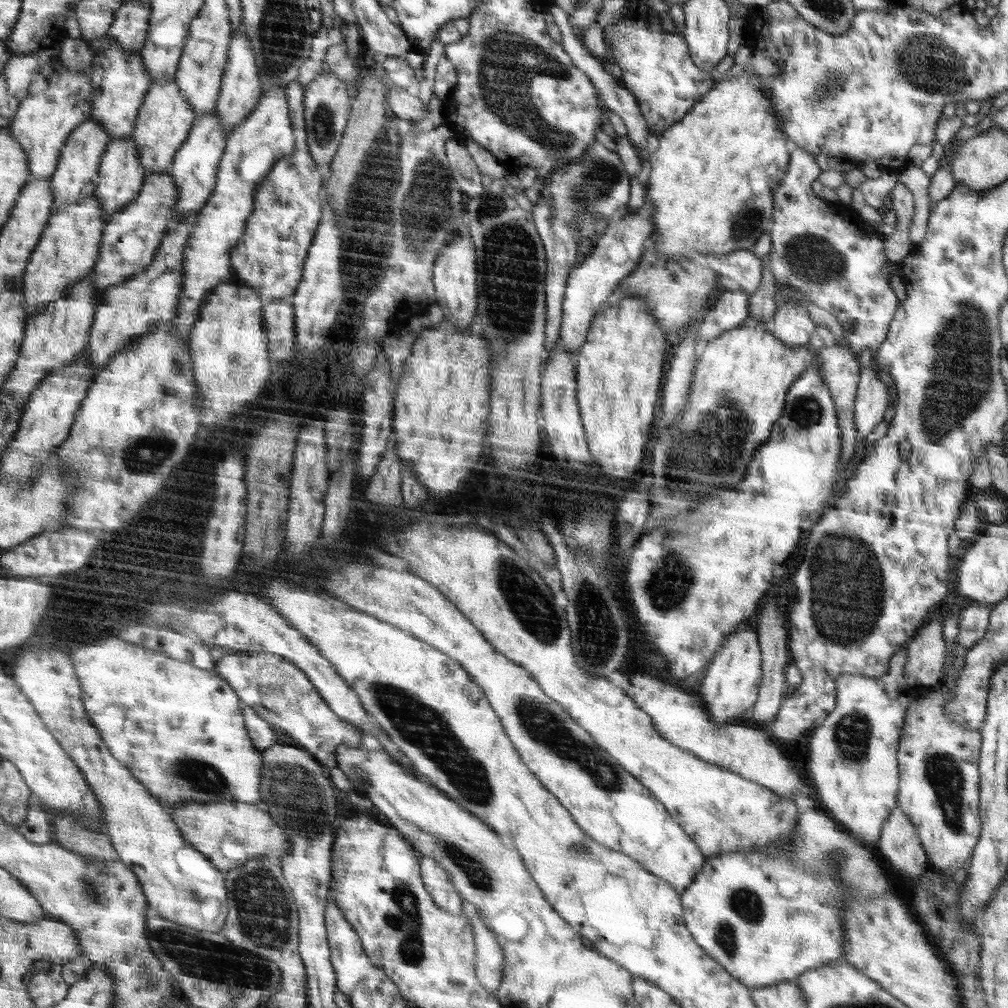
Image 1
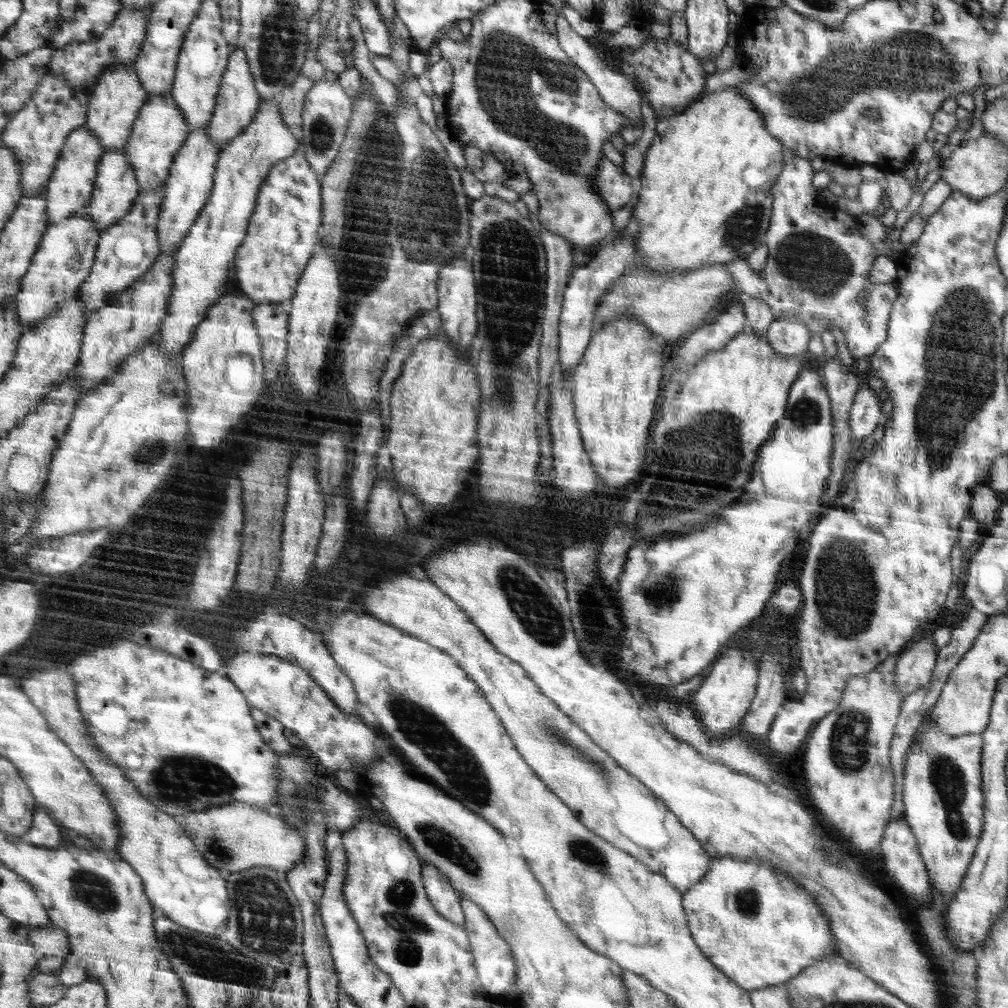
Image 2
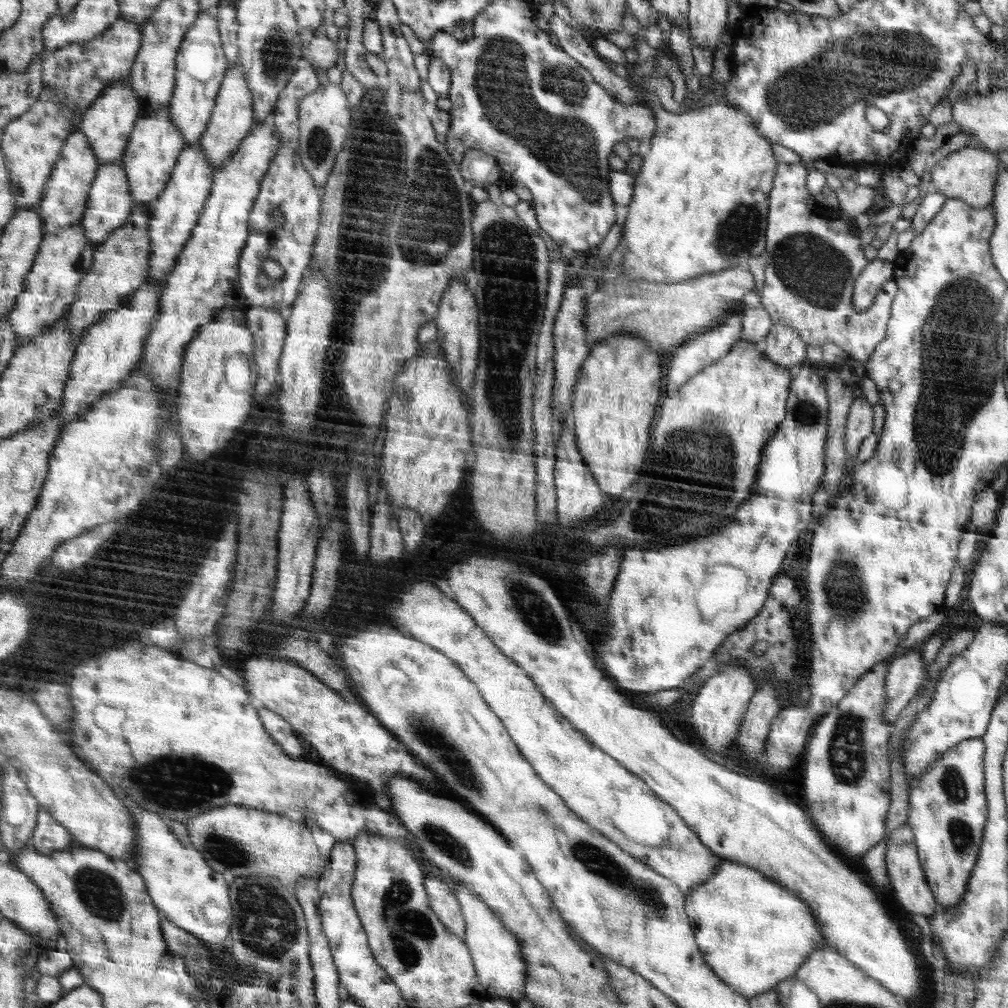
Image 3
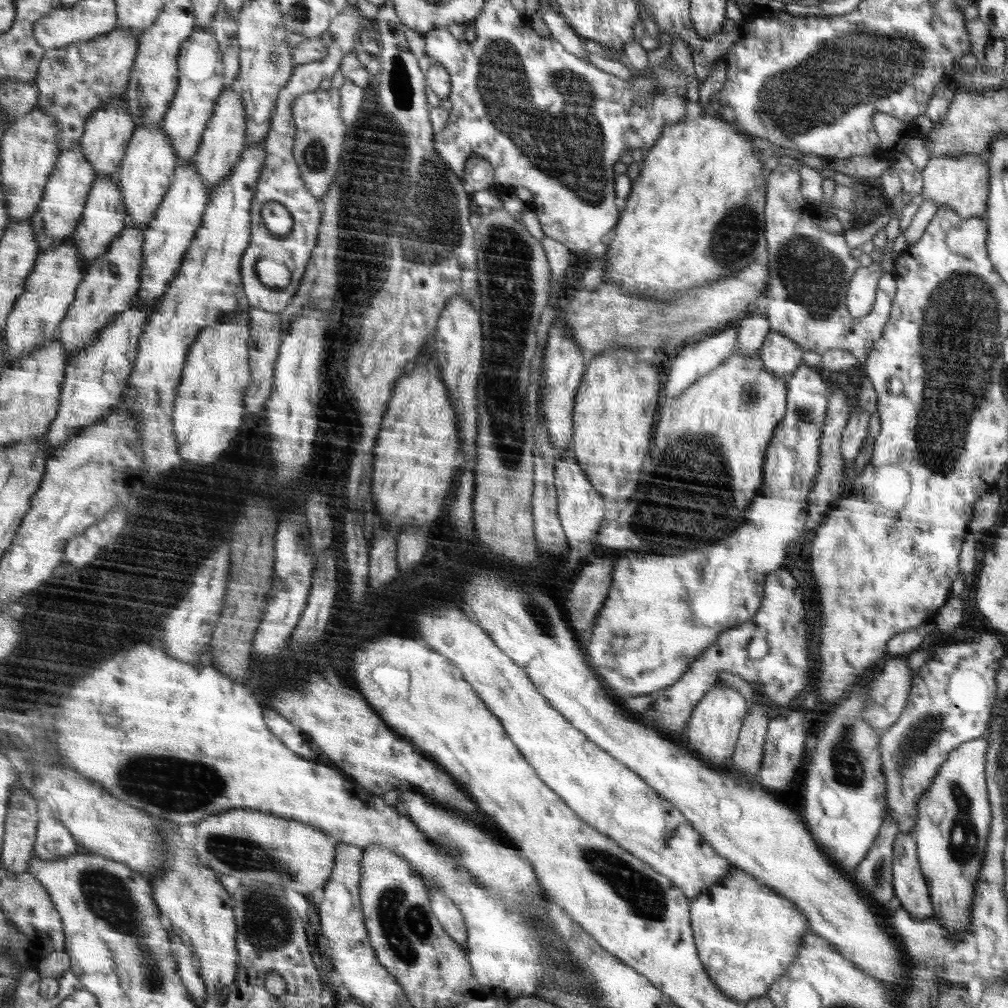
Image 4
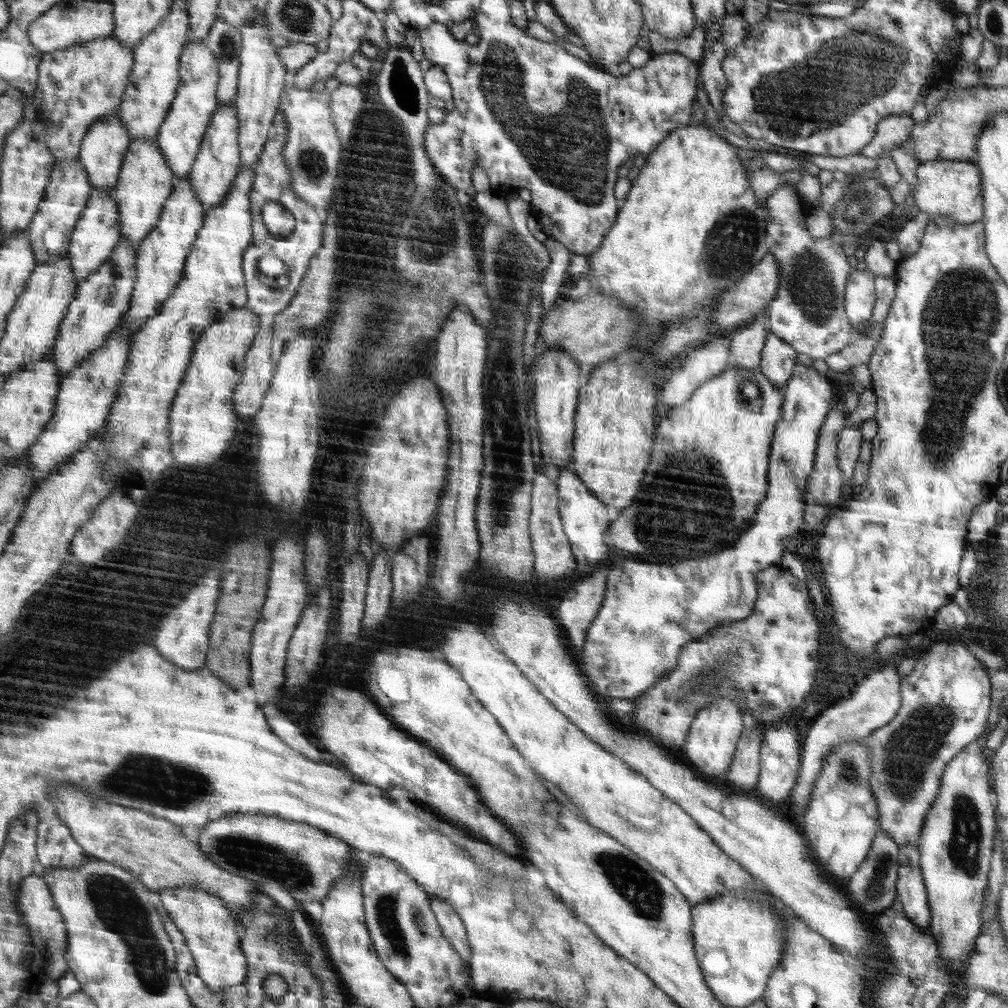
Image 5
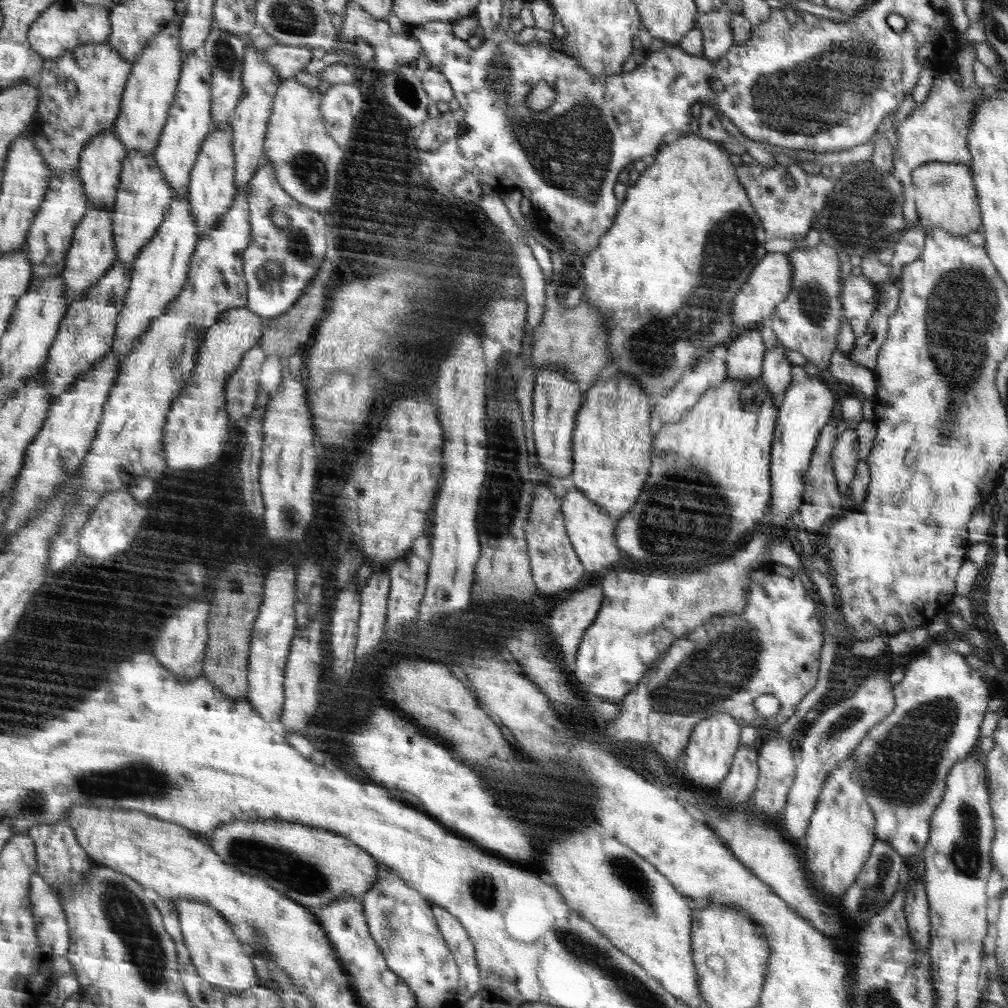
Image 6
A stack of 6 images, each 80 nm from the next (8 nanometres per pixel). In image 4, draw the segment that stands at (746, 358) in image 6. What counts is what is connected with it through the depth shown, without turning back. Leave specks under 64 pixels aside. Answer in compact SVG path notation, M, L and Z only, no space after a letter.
M760 312L746 317L737 327L736 353L745 357L757 355L766 335L771 331L769 320Z

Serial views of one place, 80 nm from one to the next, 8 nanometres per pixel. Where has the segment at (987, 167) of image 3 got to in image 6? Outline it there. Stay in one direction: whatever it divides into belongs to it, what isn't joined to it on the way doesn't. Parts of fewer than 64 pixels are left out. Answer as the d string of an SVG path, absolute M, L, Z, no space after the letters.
M932 162L912 172L914 200L924 228L938 228L965 236L980 228L980 196L973 180L973 169L964 163Z

